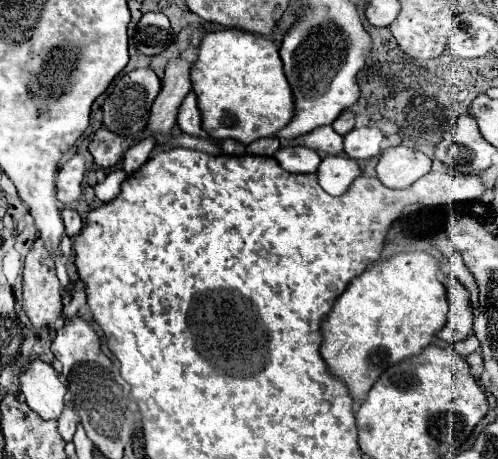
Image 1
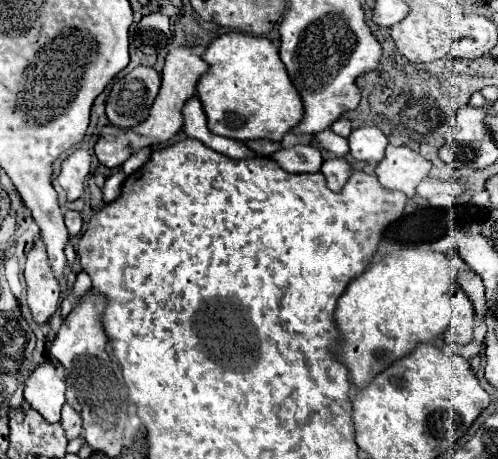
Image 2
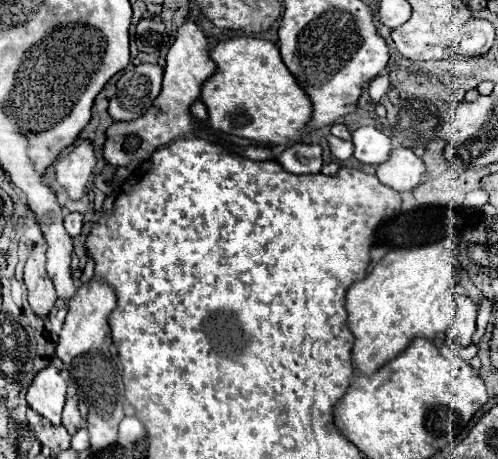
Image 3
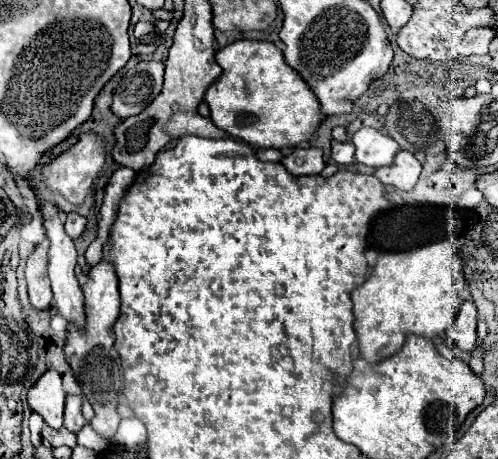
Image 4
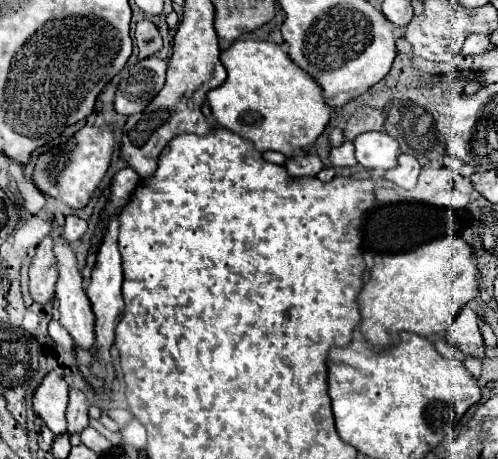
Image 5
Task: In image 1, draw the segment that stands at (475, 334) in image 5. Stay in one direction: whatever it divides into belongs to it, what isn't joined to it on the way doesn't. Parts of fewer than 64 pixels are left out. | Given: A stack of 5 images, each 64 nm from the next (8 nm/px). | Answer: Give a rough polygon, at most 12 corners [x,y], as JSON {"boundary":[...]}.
{"boundary":[[454,276],[444,284],[450,312],[438,336],[450,344],[472,332],[468,290]]}

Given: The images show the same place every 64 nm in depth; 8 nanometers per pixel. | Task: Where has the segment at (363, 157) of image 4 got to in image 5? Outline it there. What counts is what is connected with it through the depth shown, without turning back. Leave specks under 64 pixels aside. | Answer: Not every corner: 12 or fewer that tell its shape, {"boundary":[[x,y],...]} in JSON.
{"boundary":[[386,132],[354,138],[356,160],[376,172],[396,166],[398,142]]}

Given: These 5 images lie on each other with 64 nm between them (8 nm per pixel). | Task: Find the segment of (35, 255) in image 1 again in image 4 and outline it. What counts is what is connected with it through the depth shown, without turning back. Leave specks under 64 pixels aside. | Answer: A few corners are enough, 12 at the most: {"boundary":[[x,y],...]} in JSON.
{"boundary":[[48,240],[38,244],[26,262],[30,304],[52,306],[48,280]]}

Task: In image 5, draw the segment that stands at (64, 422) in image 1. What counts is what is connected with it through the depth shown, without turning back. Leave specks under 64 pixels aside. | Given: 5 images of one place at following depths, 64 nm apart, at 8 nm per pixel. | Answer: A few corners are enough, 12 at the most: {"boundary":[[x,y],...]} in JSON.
{"boundary":[[72,388],[66,408],[68,432],[88,426],[86,396]]}

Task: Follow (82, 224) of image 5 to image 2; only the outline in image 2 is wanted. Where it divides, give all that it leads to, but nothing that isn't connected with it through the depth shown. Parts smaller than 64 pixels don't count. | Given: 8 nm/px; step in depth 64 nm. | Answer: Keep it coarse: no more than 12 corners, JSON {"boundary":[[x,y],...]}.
{"boundary":[[68,210],[64,214],[70,236],[82,228],[80,214]]}

